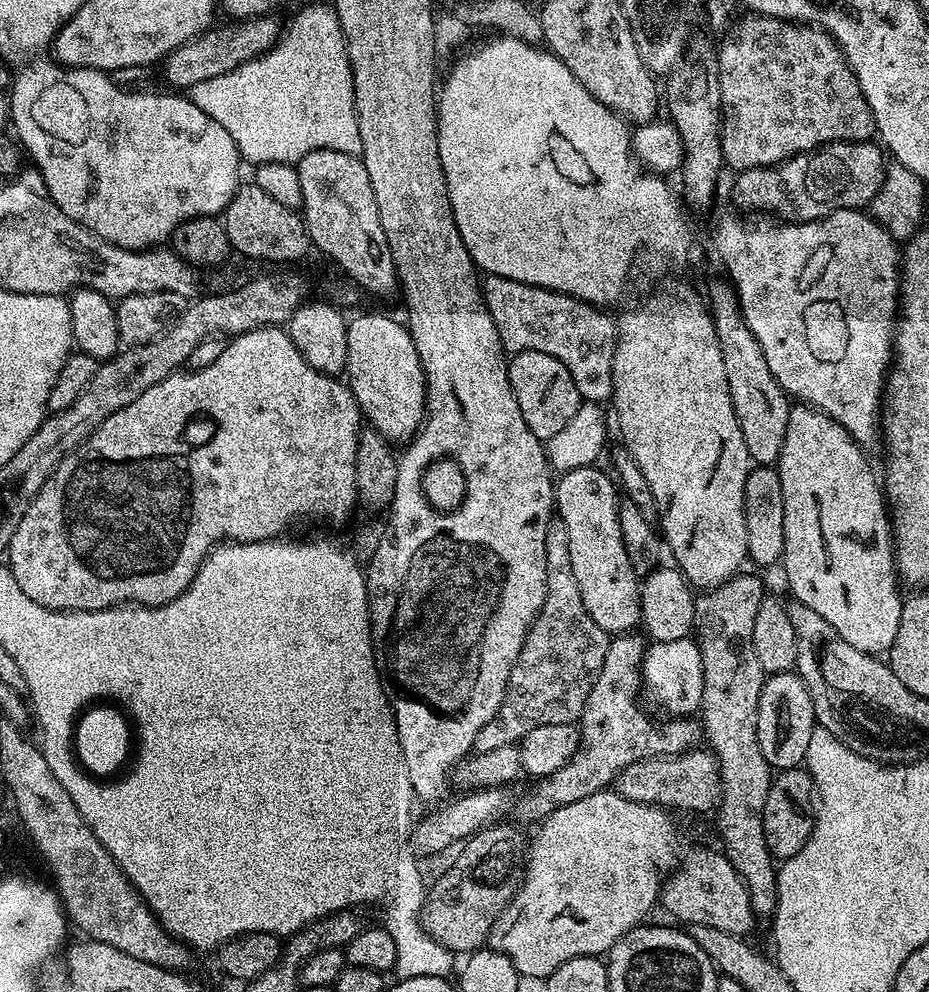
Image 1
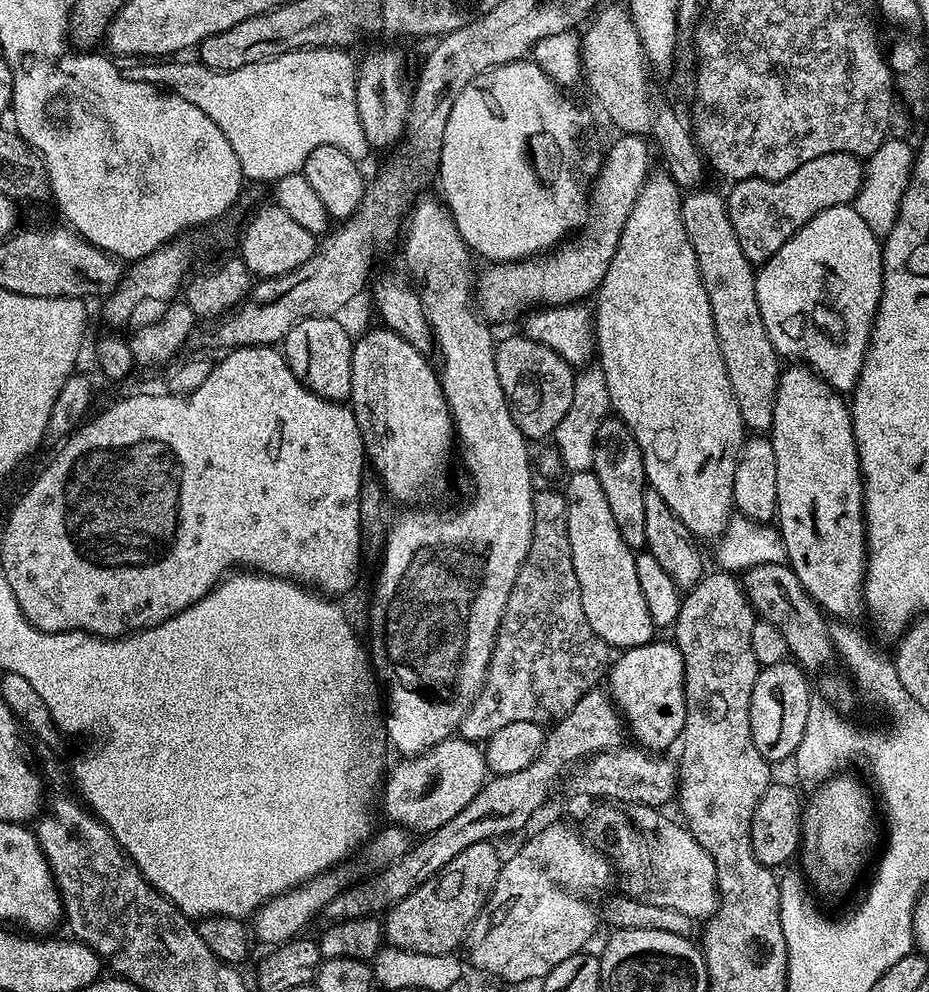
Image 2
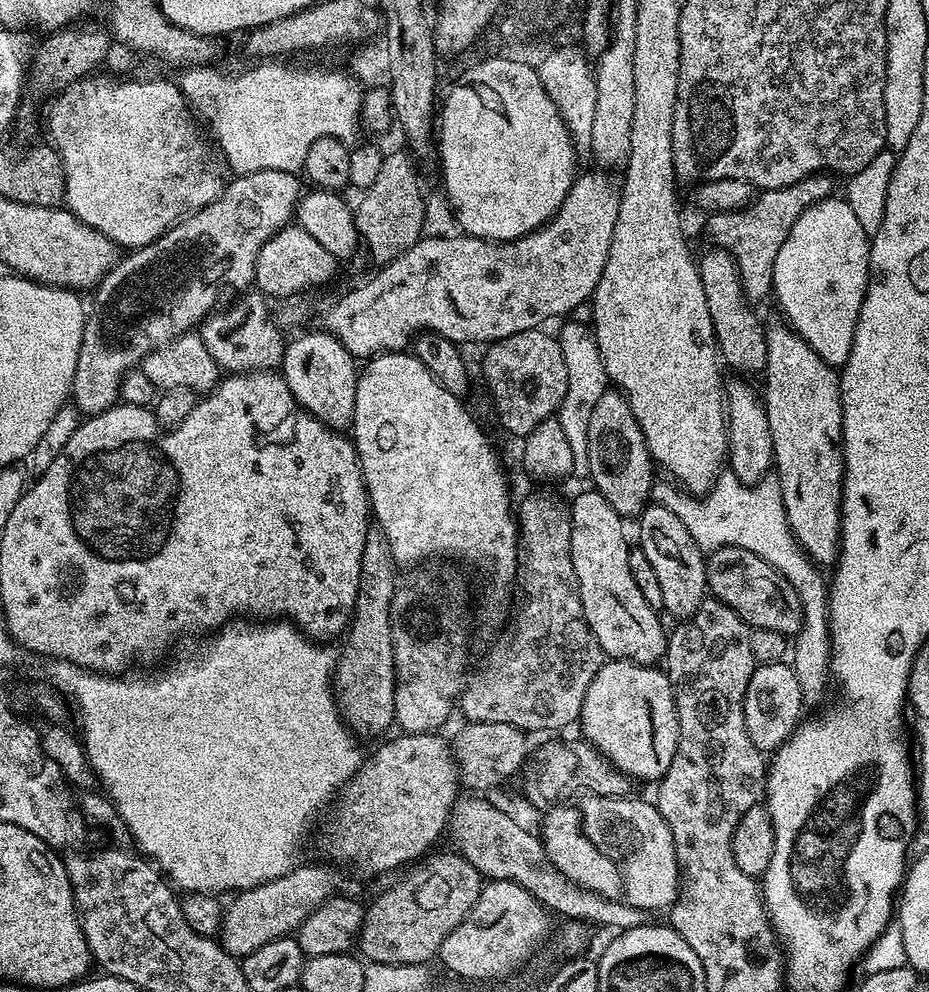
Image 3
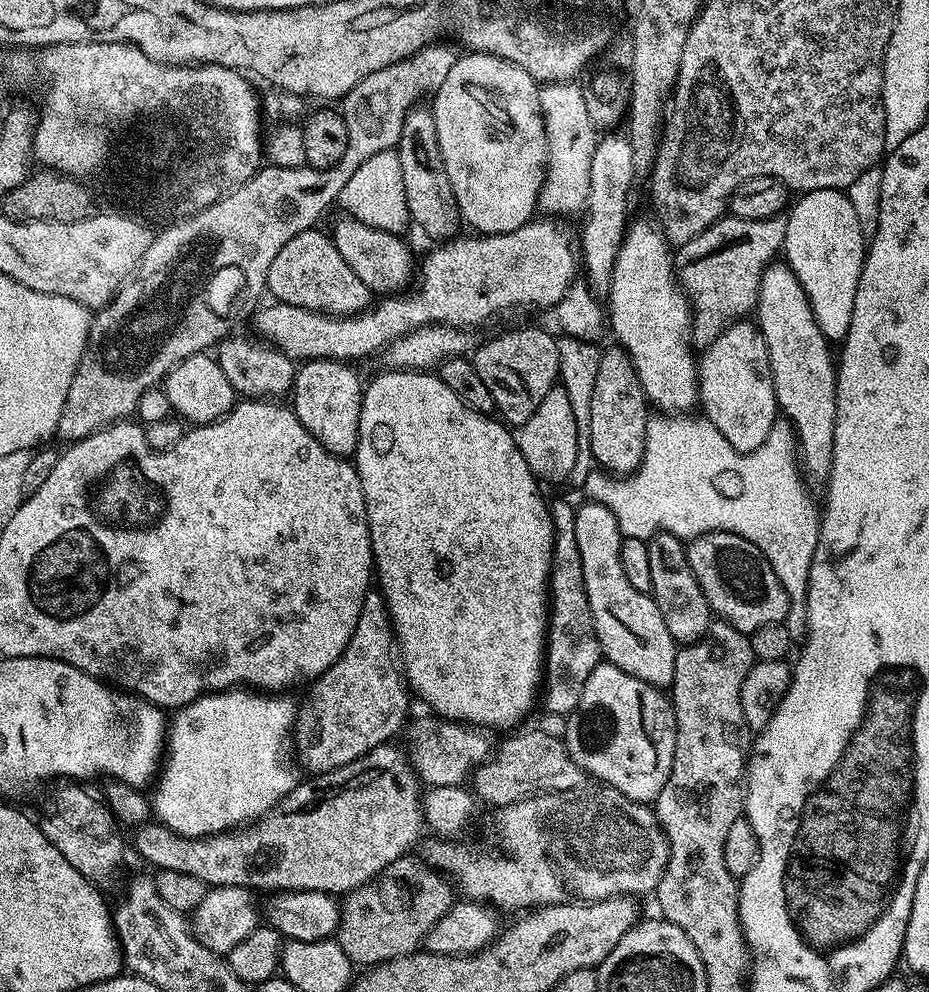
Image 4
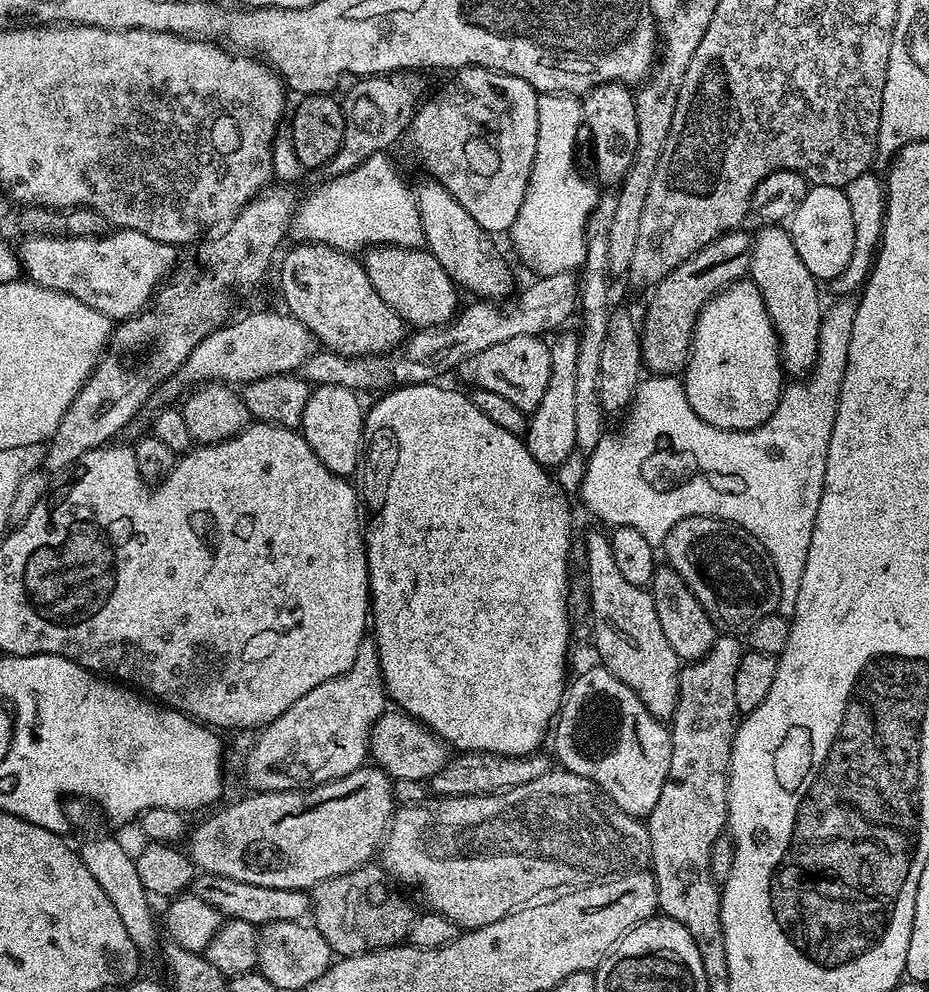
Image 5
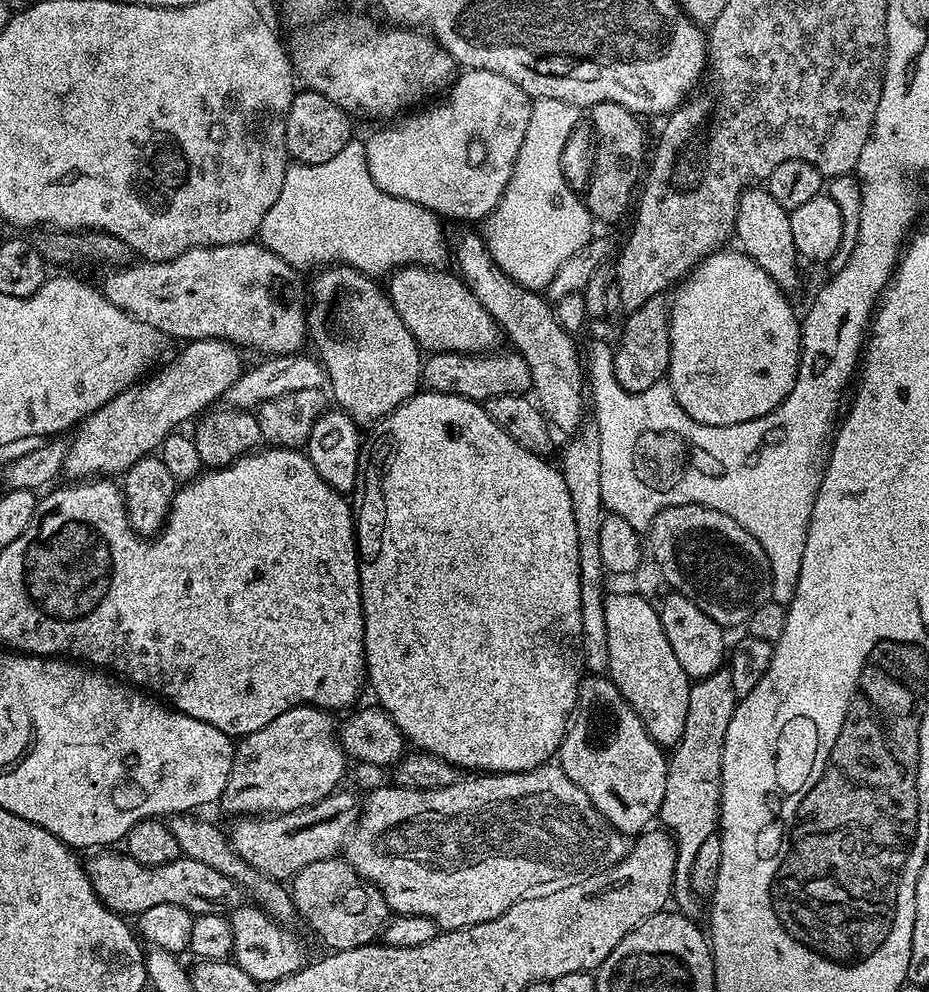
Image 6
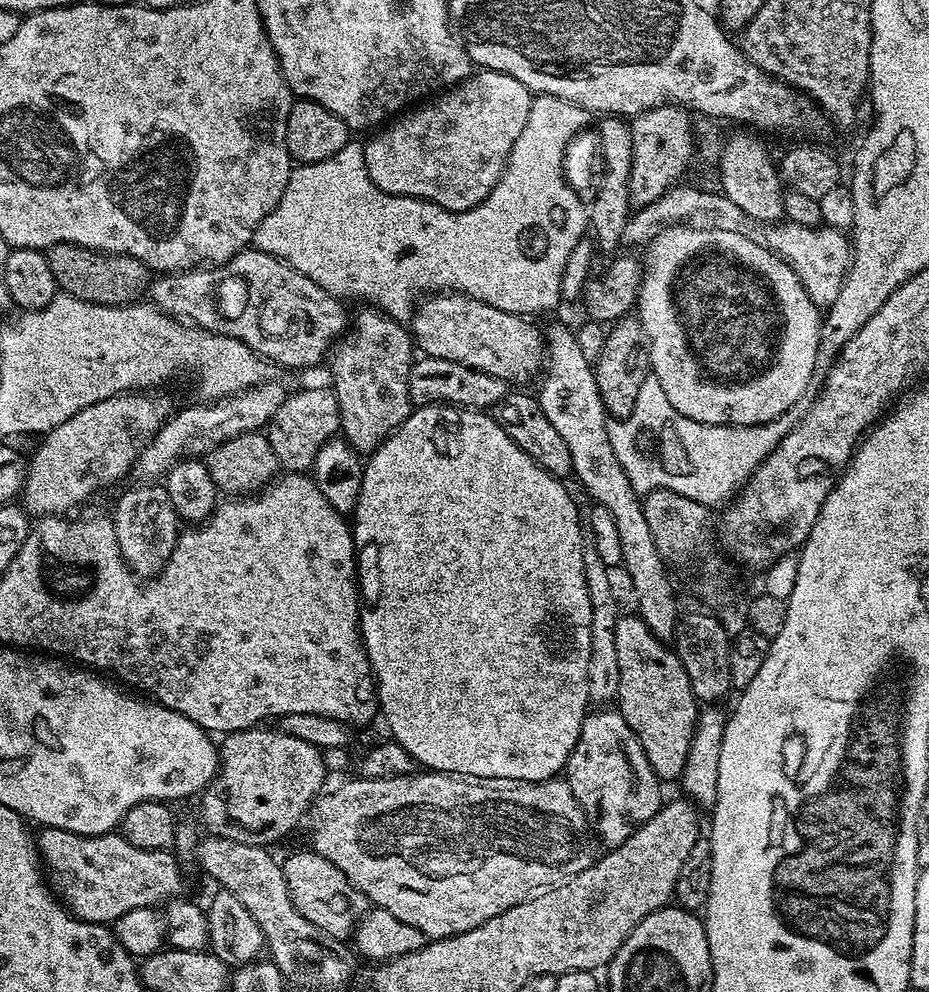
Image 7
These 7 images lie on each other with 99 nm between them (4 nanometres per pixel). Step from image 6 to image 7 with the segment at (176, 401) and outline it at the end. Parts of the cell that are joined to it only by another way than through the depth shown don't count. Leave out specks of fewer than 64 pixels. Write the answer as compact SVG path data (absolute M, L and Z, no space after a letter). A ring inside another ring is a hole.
M156 390L119 392L116 396L94 402L94 406L86 406L86 410L78 410L78 414L66 418L62 426L43 433L41 440L44 441L28 460L28 473L22 493L24 511L36 518L71 513L71 508L90 499L99 488L108 488L127 472L131 473L142 450L156 437L174 411L174 405L166 397L159 396L160 394Z

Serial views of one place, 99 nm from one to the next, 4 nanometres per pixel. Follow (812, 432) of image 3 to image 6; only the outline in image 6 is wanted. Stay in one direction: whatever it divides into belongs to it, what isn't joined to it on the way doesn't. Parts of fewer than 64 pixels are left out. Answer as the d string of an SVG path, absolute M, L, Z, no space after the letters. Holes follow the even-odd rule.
M749 187L740 196L736 211L735 239L740 239L739 247L745 256L749 256L758 267L766 270L778 287L791 290L800 280L796 269L798 253L794 246L794 234L790 231L790 212L783 208L763 187Z

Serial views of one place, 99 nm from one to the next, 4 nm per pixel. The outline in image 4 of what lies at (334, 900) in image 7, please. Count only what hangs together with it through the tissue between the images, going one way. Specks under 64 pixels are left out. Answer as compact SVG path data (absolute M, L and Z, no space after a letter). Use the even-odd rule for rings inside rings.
M407 855L390 862L390 866L386 866L375 880L358 886L343 897L340 905L340 926L336 929L334 939L342 946L346 958L350 958L353 965L381 964L399 956L408 956L411 952L421 951L426 934L430 934L434 922L438 922L438 918L442 918L442 914L446 914L446 910L450 910L454 903L454 888L449 877L423 859L412 859L411 855Z

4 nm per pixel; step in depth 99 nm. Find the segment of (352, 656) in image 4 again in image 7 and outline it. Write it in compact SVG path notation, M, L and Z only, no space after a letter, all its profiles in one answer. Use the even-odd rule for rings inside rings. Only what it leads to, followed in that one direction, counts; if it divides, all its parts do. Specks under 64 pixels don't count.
M257 726L241 732L229 732L223 737L224 745L218 748L219 772L215 780L204 789L204 824L214 836L230 838L234 842L272 846L275 840L288 836L300 819L309 815L314 801L325 787L326 771L323 766L323 751L310 742L302 742L272 726Z

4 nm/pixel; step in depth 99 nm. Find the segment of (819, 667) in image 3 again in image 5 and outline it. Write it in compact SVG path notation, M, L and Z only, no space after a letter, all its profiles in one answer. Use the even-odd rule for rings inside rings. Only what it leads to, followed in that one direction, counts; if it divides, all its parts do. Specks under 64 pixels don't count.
M836 298L831 302L833 304L829 308L827 305L823 309L820 318L818 350L816 351L816 361L812 371L807 376L797 379L785 387L784 391L780 393L780 401L774 410L774 414L770 414L770 418L766 418L766 422L762 422L762 426L751 428L745 432L731 432L730 430L715 428L710 426L710 422L706 422L702 418L698 418L698 414L694 414L694 410L684 393L684 385L679 375L649 375L647 378L641 379L631 405L623 417L623 419L625 418L624 429L617 436L611 436L611 434L601 436L598 446L587 457L578 499L588 507L589 514L597 516L602 523L608 524L604 526L611 526L612 528L634 526L634 530L639 530L646 537L646 542L650 542L654 546L663 545L666 534L678 522L682 522L682 518L709 516L710 518L718 518L731 524L737 524L739 528L746 530L754 538L758 538L758 542L768 552L768 557L772 559L772 565L778 574L778 582L780 583L779 615L792 617L794 606L798 602L798 586L802 586L802 570L806 570L806 554L810 554L810 534L814 534L814 518L818 514L818 502L822 498L822 490L824 489L826 454L830 450L830 434L834 430L834 418L838 410L840 387L842 386L842 378L846 374L846 362L850 354L850 330L854 326L854 314L856 313L855 299Z

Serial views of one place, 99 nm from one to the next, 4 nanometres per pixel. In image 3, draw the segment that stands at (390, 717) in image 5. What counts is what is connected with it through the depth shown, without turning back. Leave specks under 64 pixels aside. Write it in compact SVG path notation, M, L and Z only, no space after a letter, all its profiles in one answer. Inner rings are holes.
M468 722L468 723L465 723L463 726L465 728L462 729L461 732L458 733L456 736L456 744L455 744L455 740L454 740L454 755L456 758L456 767L460 773L460 782L461 782L461 785L463 785L463 787L465 789L470 788L468 790L471 790L473 793L476 793L476 794L487 793L488 792L488 791L486 791L487 788L498 787L499 784L503 782L503 780L510 779L511 776L515 774L515 772L517 775L517 773L519 773L521 771L521 769L523 769L526 761L529 759L530 748L529 748L529 752L528 752L529 737L527 735L525 735L525 733L521 732L520 729L515 728L514 726L510 726L506 722L482 722L481 724L474 724L474 723Z

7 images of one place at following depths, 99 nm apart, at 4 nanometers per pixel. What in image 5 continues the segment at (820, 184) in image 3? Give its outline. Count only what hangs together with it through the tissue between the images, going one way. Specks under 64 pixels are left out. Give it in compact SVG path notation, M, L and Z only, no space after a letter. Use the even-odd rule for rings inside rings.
M744 230L722 234L686 258L686 262L674 266L674 270L670 270L670 274L666 274L666 278L659 280L651 289L652 297L644 308L644 326L642 322L639 329L643 367L651 375L674 376L683 373L692 347L692 327L696 324L696 315L716 293L749 275L752 241L753 237L747 236Z

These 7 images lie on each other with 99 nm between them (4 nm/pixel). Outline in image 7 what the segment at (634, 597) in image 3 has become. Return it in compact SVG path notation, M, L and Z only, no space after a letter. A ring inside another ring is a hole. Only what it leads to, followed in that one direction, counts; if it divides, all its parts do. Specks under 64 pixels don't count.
M638 614L621 615L618 626L614 626L614 643L618 649L618 710L622 718L626 718L626 726L630 726L630 730L634 730L639 738L654 774L664 782L679 781L686 766L686 754L690 754L690 738L694 734L698 711L696 695L694 690L690 690L690 678L686 678L686 670L675 651L665 641L650 634L650 626L646 626Z

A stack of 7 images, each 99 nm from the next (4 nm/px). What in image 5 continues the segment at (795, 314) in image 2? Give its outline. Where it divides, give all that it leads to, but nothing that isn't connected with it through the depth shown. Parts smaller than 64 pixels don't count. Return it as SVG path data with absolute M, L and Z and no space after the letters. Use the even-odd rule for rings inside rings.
M811 185L806 198L802 198L802 206L794 210L790 231L794 250L798 250L798 258L806 262L806 270L810 270L817 281L835 280L843 274L846 262L850 262L854 254L854 217L850 215L850 202L846 202L842 188Z

